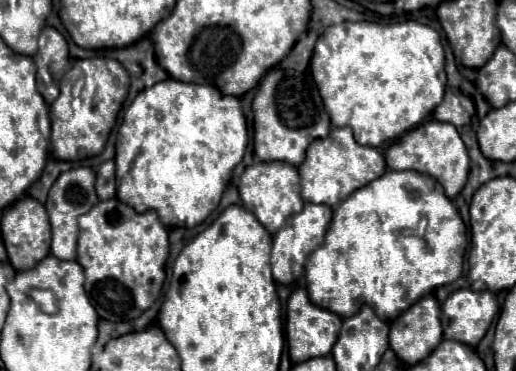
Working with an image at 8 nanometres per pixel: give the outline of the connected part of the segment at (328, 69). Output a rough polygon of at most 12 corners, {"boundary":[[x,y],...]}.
{"boundary":[[343,21],[311,75],[335,127],[381,147],[443,101],[439,33]]}

